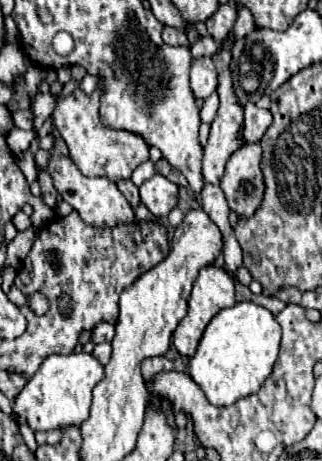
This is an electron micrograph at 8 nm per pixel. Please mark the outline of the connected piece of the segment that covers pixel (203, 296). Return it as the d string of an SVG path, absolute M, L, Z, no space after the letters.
M205 266L195 284L193 284L193 292L191 292L191 298L189 298L189 310L187 310L187 316L179 322L179 326L175 328L173 332L173 344L177 348L177 352L183 356L183 358L193 358L195 352L197 352L197 346L203 338L203 332L207 328L207 324L211 322L211 318L221 312L223 308L231 308L235 306L235 286L233 286L233 280L231 276L223 270L223 268L215 268L215 266Z

